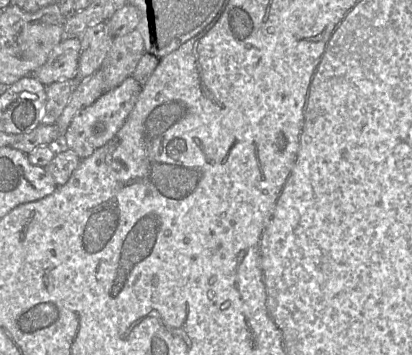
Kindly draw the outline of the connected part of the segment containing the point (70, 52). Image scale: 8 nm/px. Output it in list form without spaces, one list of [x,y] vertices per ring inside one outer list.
[[[65,37],[51,52],[46,62],[32,76],[45,87],[58,81],[77,79],[81,50],[79,37]]]

